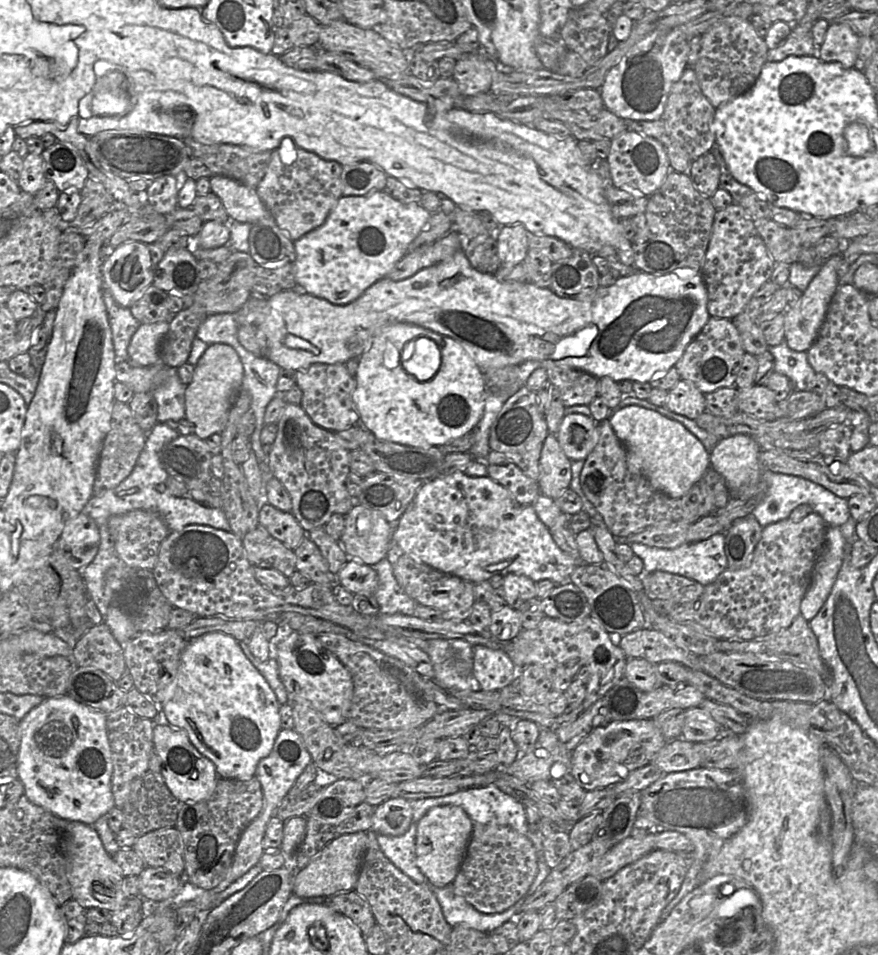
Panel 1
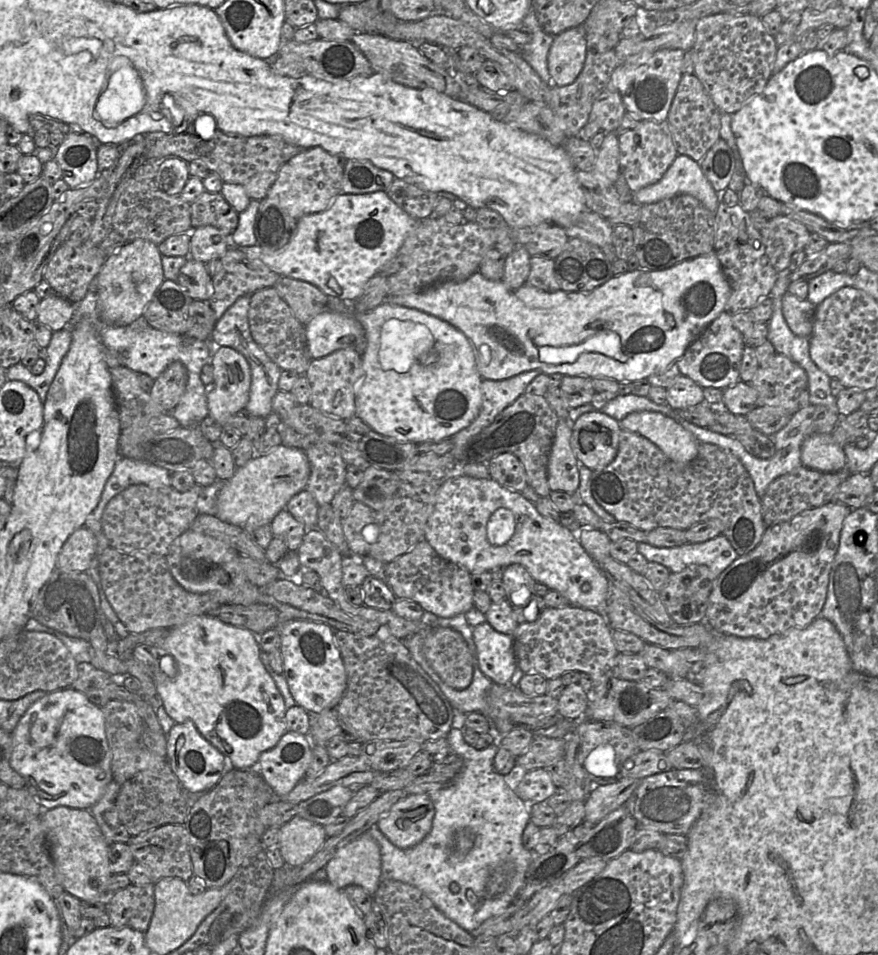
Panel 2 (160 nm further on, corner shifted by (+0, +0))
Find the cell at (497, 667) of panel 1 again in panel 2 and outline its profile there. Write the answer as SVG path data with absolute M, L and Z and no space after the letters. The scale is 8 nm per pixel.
M488 622L473 628L480 670L493 683L510 682L516 670L513 636L496 631Z

